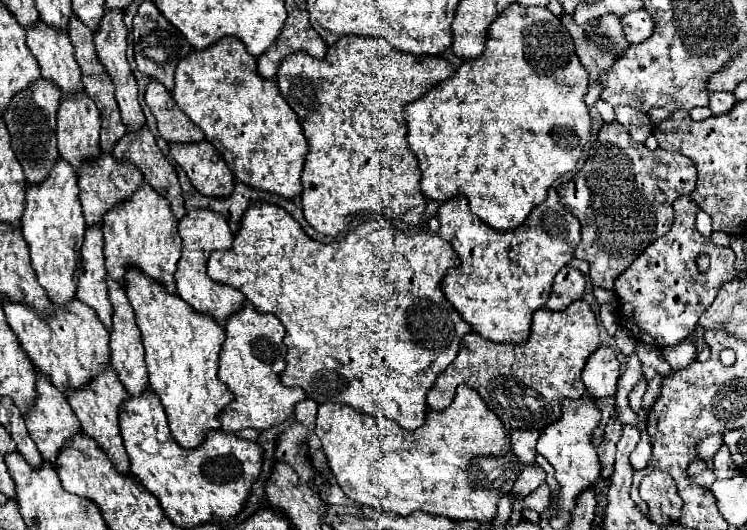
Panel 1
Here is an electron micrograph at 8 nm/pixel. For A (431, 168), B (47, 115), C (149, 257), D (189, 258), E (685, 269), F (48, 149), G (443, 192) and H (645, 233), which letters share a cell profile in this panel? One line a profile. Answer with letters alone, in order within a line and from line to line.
A G
B F
C
D
E
H

